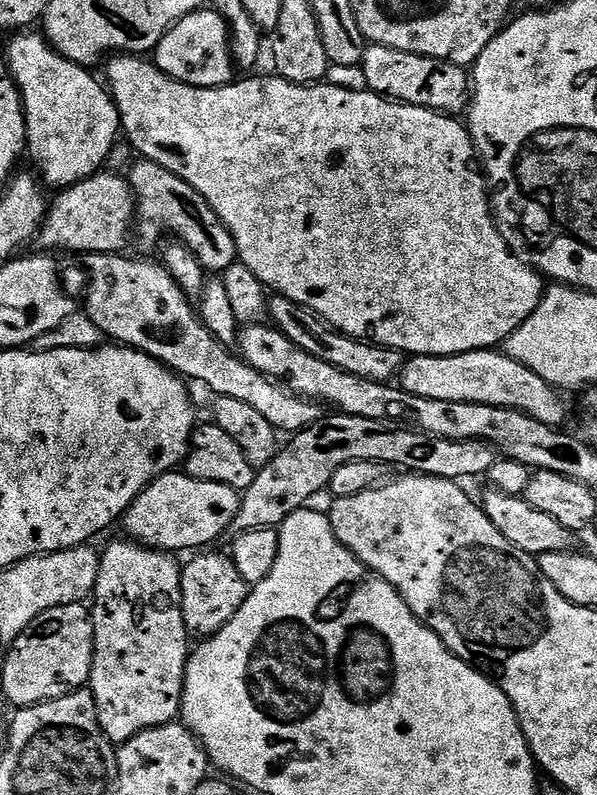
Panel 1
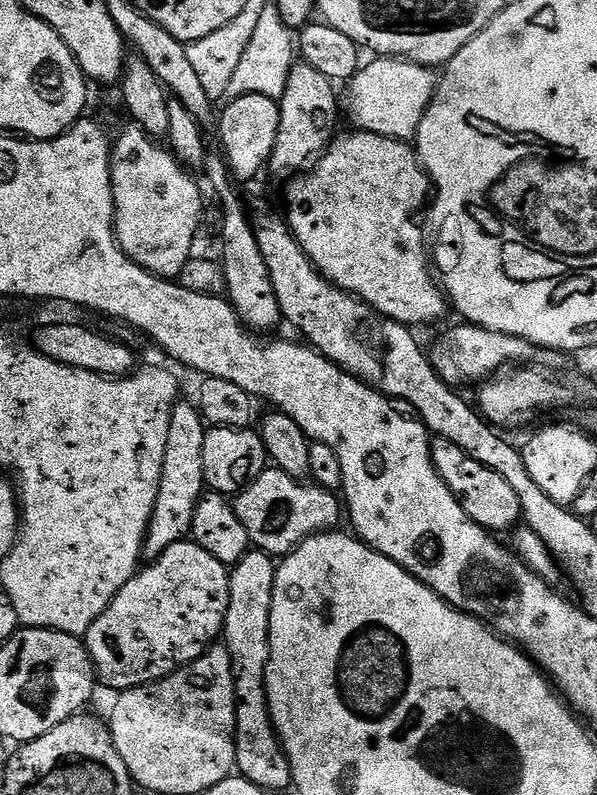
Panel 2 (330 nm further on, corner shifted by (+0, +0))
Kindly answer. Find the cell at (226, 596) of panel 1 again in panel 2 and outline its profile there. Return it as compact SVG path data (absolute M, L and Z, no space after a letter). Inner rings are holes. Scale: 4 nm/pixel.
M188 538L179 540L157 560L141 567L130 578L130 582L118 590L114 602L106 606L106 610L88 631L88 653L92 656L99 683L103 687L105 684L108 688L116 688L117 693L129 692L131 688L141 688L144 684L153 684L156 680L166 678L213 647L224 631L224 619L231 596L229 575L229 565L218 562L214 554L206 554L202 546Z

